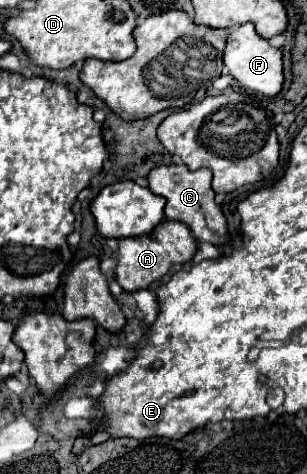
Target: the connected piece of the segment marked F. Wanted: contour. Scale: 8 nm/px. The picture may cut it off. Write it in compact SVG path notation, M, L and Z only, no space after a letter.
M240 25L236 29L228 31L228 41L224 49L224 65L228 67L230 75L244 87L258 91L266 97L274 97L280 93L284 75L282 75L282 51L270 47L270 43L262 37L256 37L256 31L252 25Z

